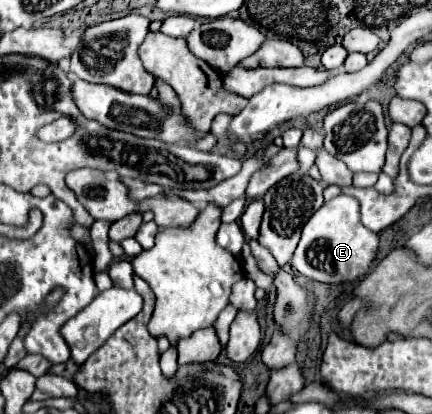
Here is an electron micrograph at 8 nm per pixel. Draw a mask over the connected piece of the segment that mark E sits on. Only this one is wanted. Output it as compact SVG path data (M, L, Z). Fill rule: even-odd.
M338 195L324 203L304 225L302 239L292 257L292 267L314 281L346 283L364 277L378 251L378 235L360 223L360 205L348 197Z

